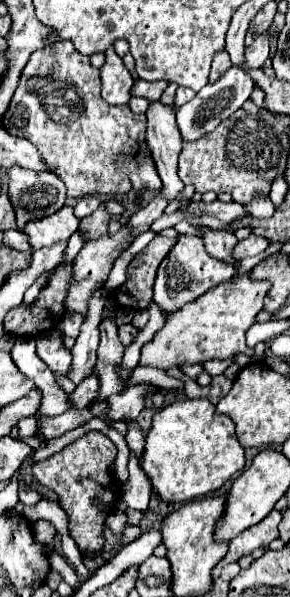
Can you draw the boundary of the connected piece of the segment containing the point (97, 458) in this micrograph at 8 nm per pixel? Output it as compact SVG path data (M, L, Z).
M94 430L66 446L62 452L50 456L48 460L34 464L34 478L44 484L46 488L54 490L60 496L60 506L66 510L70 518L70 534L76 540L80 552L98 552L104 546L102 526L106 512L110 508L96 508L92 502L98 498L104 504L108 504L114 498L120 498L120 492L116 488L116 482L112 480L112 474L108 472L110 462L116 458L116 446L114 442Z

